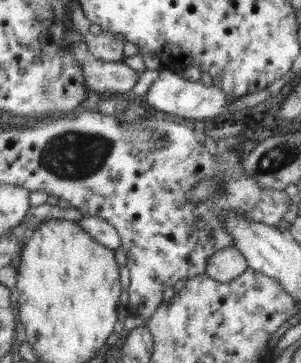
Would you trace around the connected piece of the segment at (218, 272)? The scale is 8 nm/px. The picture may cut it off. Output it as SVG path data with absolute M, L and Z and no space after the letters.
M234 246L214 252L207 260L205 273L214 280L230 282L247 269L247 260Z

